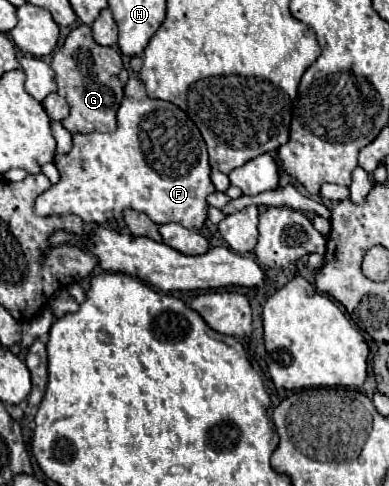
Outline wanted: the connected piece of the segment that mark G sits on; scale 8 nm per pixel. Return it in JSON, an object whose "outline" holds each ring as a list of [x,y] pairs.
{"outline":[[[76,26],[64,40],[64,46],[52,54],[52,70],[56,72],[58,96],[70,106],[68,118],[60,120],[62,126],[76,134],[88,132],[114,132],[116,112],[122,102],[122,84],[118,72],[122,70],[122,54],[118,46],[100,46],[94,42],[88,26]]]}

